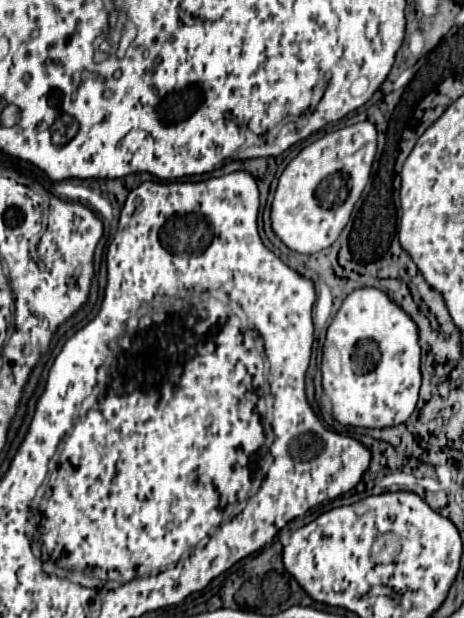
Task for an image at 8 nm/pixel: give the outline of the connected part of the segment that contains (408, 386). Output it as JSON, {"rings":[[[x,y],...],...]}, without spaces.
{"rings":[[[377,288],[351,292],[329,324],[323,344],[323,392],[331,398],[331,416],[343,426],[389,428],[403,424],[417,406],[419,360],[415,322]]]}

